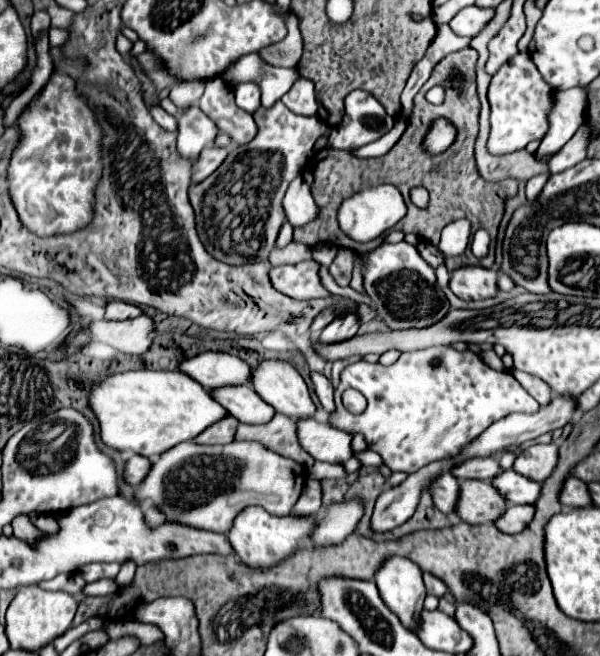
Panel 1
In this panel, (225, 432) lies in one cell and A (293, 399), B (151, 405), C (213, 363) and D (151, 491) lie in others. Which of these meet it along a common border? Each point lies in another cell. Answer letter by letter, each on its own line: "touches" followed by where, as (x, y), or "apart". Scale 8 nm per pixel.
A: apart
B: touches (210, 425)
C: apart
D: touches (212, 444)

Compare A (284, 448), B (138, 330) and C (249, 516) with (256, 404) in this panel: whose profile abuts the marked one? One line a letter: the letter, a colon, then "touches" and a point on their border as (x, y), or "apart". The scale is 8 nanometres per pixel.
A: touches (258, 423)
B: apart
C: apart

